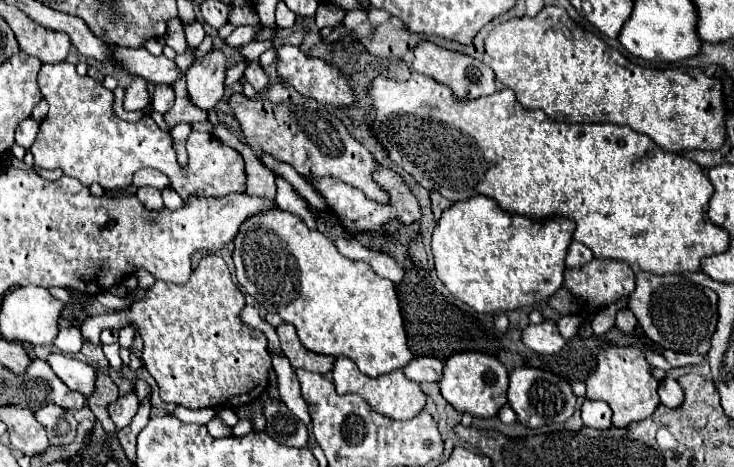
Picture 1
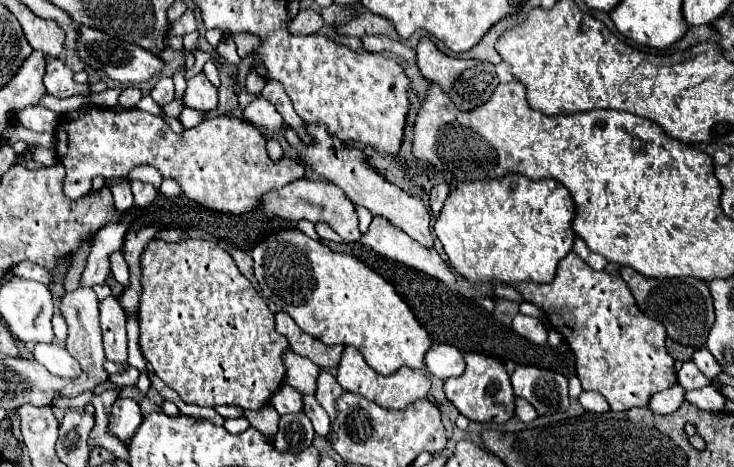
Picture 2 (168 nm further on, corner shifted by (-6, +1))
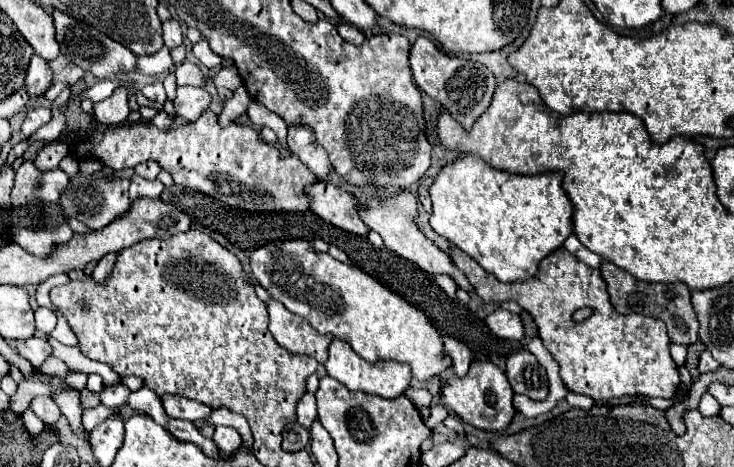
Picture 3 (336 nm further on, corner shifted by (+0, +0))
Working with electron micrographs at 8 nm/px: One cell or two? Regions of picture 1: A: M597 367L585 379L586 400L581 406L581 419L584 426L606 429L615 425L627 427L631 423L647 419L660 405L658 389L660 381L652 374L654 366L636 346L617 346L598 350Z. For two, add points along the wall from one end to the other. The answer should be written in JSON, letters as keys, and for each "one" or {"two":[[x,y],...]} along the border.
{"A":{"two":[[586,399],[602,399],[610,408],[612,424]]}}

